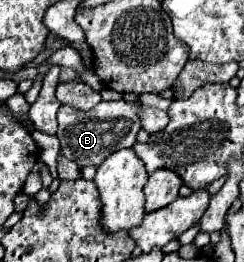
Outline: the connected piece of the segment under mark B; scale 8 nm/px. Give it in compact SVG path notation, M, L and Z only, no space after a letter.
M124 100L118 102L100 102L94 108L86 112L78 112L70 106L60 106L58 110L58 140L62 146L62 154L66 158L74 158L78 168L84 166L100 166L106 156L130 148L134 144L134 138L140 130L140 118L136 104L126 104Z

